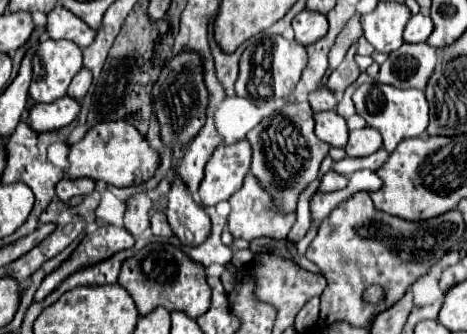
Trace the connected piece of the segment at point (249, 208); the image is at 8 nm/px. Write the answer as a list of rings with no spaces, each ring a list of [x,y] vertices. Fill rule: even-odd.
[[[251,173],[245,177],[243,187],[229,199],[229,203],[231,213],[227,221],[233,237],[243,237],[247,241],[265,235],[285,239],[295,223],[295,213],[271,213],[271,199]]]

